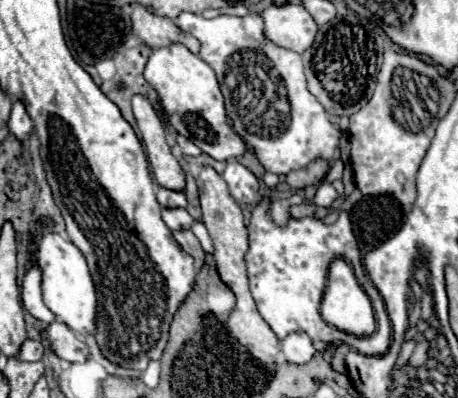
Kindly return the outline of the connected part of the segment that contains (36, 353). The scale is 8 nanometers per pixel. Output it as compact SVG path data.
M24 340L24 344L20 346L20 352L18 352L18 358L24 360L24 362L36 362L40 360L44 354L44 348L38 340Z

